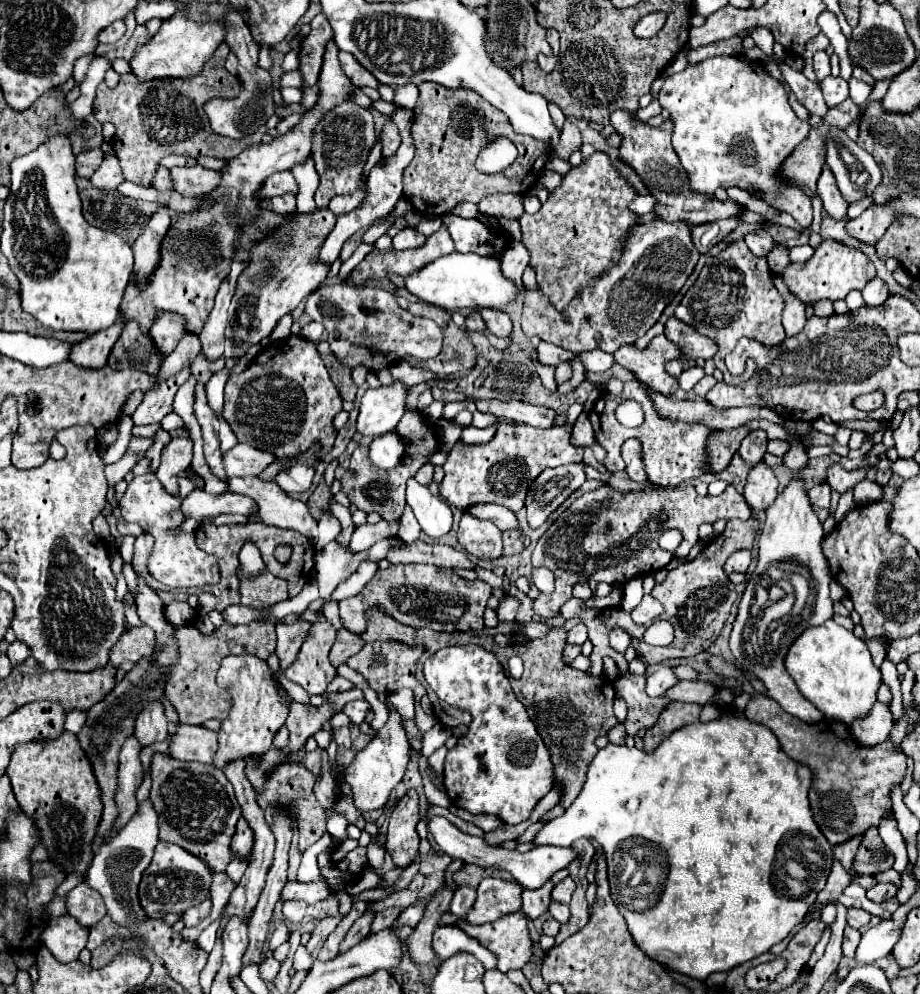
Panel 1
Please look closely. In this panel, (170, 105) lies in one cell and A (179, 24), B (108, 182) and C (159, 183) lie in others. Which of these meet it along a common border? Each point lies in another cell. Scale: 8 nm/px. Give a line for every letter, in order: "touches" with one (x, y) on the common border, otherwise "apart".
A: touches (177, 77)
B: touches (120, 166)
C: touches (153, 177)

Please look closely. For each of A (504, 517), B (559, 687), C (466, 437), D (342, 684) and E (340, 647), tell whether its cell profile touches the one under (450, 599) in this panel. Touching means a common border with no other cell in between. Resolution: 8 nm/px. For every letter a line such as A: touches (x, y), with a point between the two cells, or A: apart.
A: apart
B: touches (425, 627)
C: apart
D: apart
E: touches (351, 631)

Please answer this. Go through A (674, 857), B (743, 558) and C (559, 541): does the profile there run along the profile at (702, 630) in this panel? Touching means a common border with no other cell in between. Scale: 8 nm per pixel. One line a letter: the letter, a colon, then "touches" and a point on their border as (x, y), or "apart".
A: apart
B: touches (729, 556)
C: touches (740, 518)

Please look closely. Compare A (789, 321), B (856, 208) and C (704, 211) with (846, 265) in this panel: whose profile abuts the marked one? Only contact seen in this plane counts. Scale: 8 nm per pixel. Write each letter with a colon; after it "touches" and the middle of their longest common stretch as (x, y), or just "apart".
A: touches (791, 292)
B: apart
C: apart

